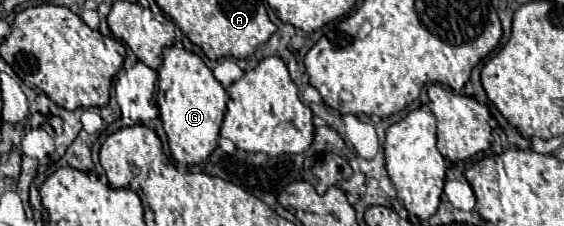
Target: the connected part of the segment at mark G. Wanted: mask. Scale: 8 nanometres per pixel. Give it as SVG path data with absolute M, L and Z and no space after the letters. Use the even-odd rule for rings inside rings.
M166 47L162 51L164 63L158 69L158 111L168 135L168 147L176 163L198 165L204 163L218 147L220 125L226 111L228 95L216 81L204 61L186 49Z

